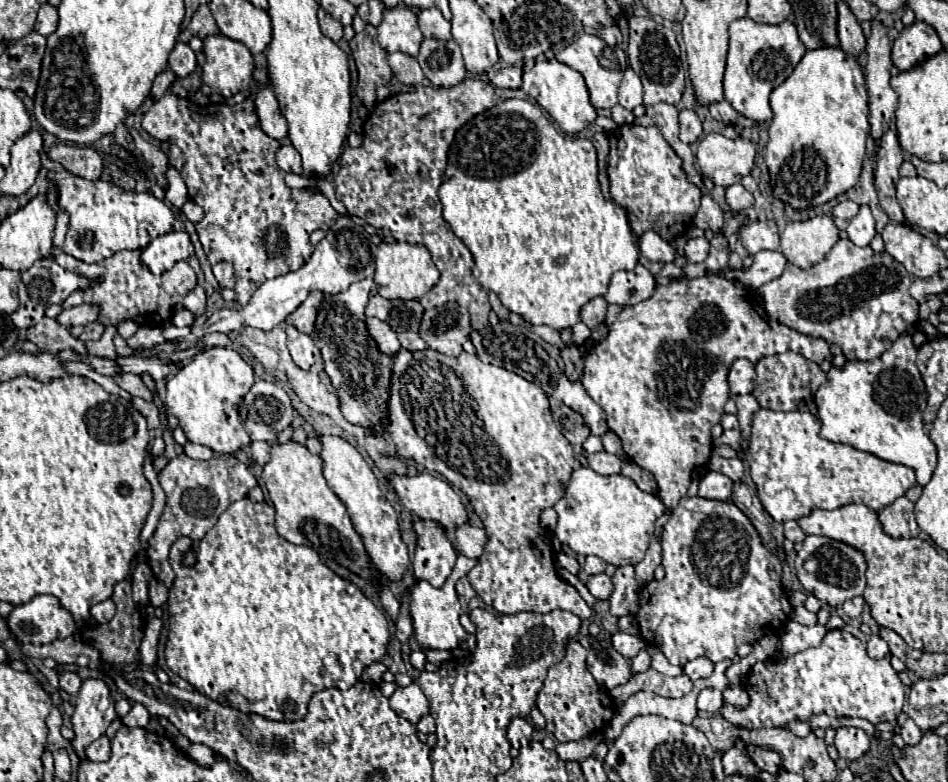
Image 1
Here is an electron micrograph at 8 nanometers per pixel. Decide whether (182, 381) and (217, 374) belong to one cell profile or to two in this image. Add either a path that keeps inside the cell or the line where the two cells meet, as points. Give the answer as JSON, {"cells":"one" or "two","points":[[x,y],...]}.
{"cells":"one","points":[[209,379],[217,375]]}

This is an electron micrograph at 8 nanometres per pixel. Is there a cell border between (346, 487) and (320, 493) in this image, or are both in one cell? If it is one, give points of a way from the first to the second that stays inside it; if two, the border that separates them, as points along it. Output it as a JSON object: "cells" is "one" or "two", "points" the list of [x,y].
{"cells":"two","points":[[320,455],[323,461],[323,474],[327,484],[346,506],[353,526],[363,537],[365,548],[374,562]]}

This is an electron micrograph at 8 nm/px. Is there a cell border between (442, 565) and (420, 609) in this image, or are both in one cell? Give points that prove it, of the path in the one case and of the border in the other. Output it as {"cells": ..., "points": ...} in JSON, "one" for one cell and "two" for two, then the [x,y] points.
{"cells":"two","points":[[416,582],[426,580],[434,588],[442,588],[447,578],[453,573],[458,553]]}

